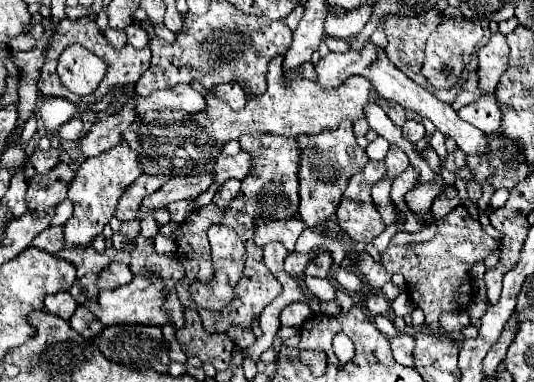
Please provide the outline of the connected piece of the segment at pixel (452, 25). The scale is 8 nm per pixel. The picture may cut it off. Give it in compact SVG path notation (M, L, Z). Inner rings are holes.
M445 17L439 27L433 31L427 40L425 49L425 63L423 63L423 75L435 89L447 89L459 81L459 77L471 61L471 53L475 45L483 39L481 25L473 20L457 17ZM443 67L449 67L453 75L445 77Z

